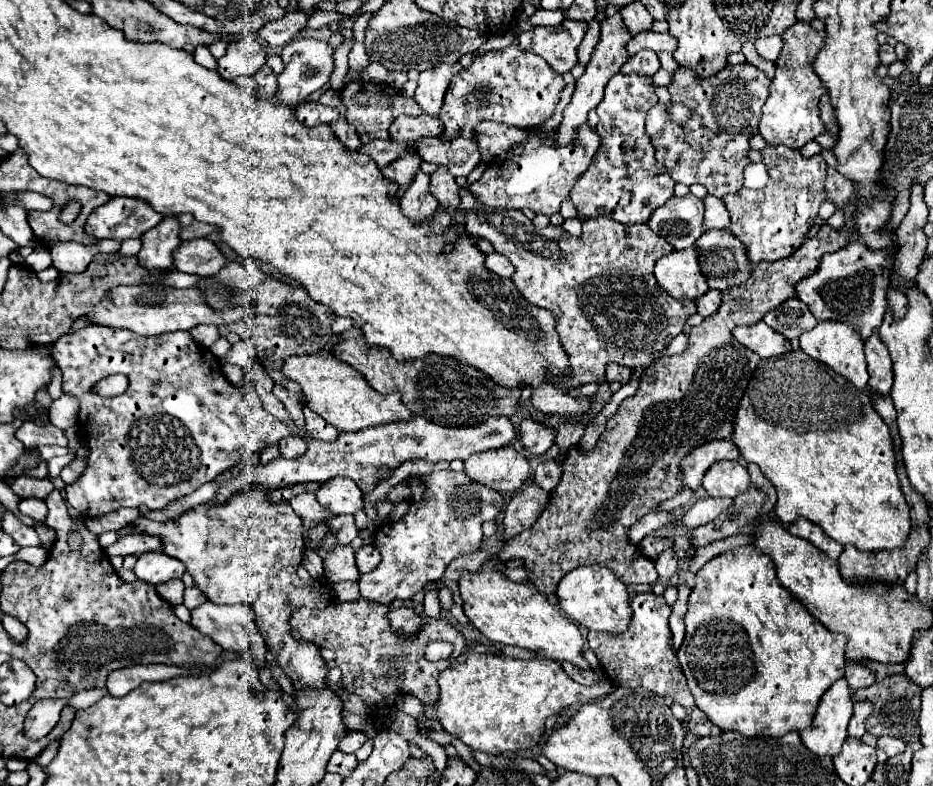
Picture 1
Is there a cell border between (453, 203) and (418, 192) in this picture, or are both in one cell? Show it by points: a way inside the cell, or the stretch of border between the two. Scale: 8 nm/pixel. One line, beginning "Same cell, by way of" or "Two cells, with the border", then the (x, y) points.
Two cells, with the border (430, 176), (430, 192), (431, 195), (433, 195), (433, 197), (437, 199), (440, 206)

